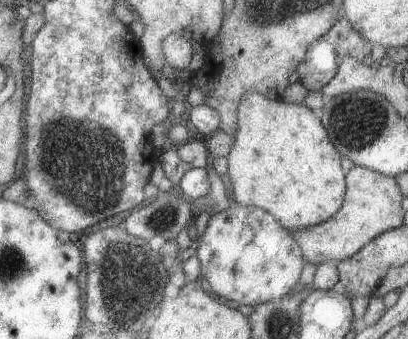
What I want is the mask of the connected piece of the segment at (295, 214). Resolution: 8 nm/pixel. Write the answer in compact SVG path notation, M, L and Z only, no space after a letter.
M247 91L240 98L236 123L234 141L226 156L233 202L262 208L288 231L298 231L325 222L340 209L346 191L341 156L311 109L303 103L269 100L257 91Z

